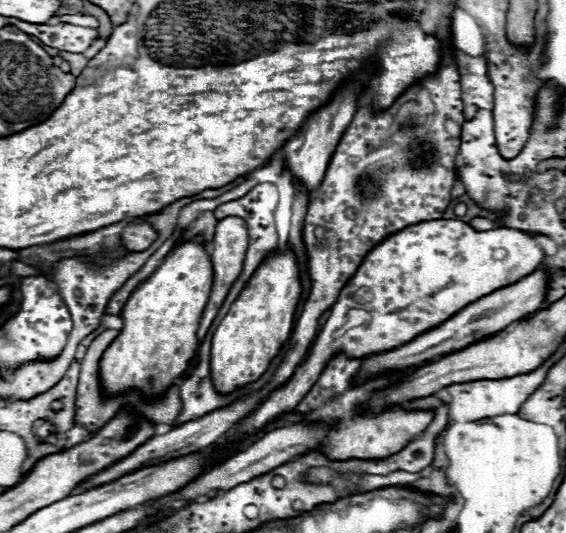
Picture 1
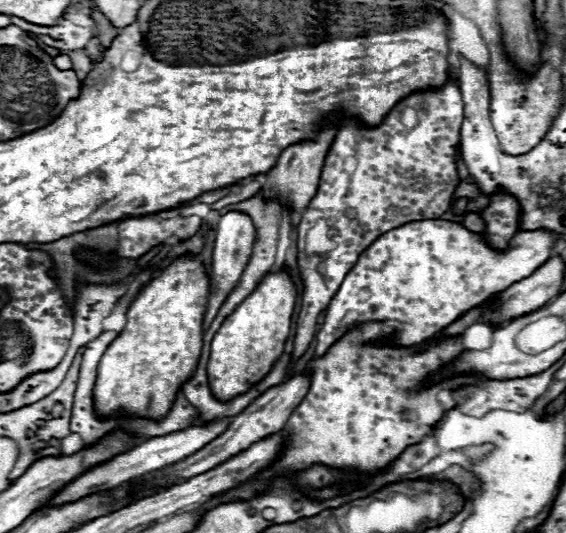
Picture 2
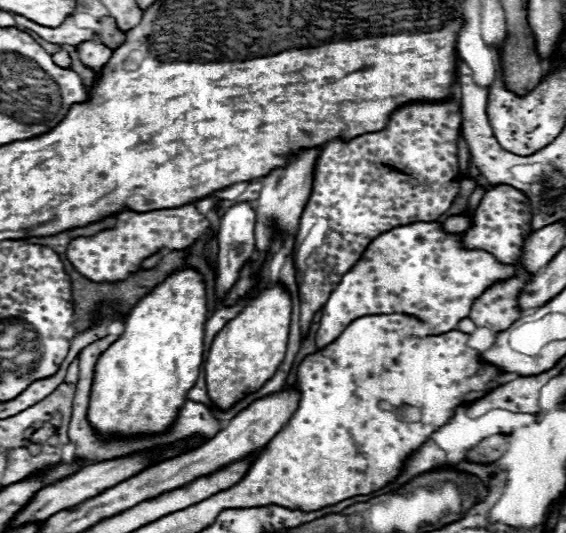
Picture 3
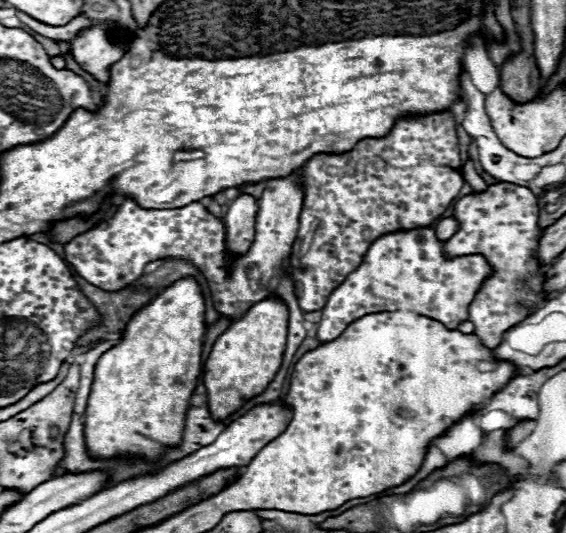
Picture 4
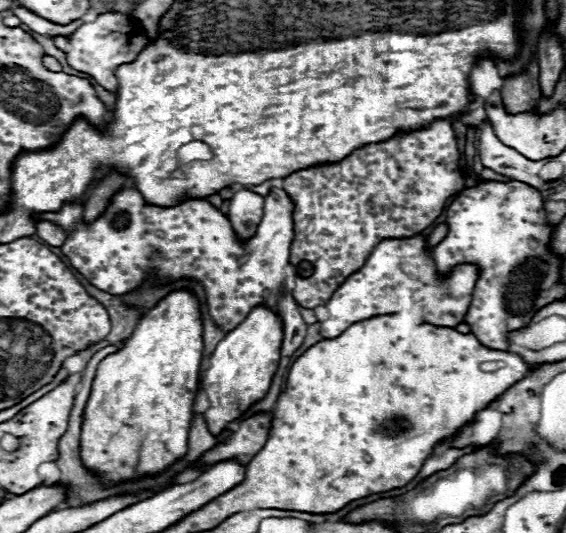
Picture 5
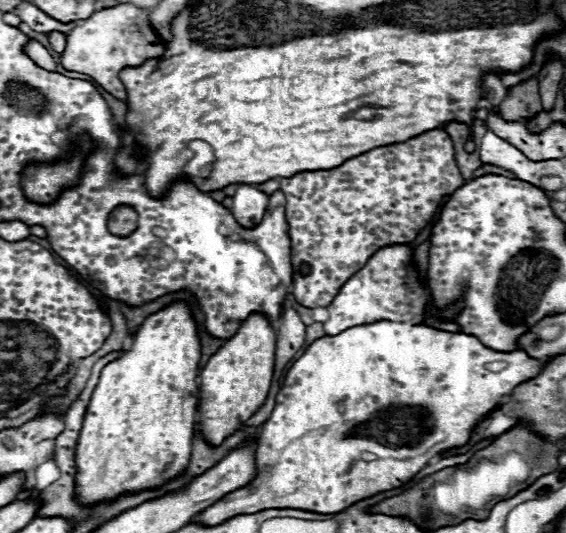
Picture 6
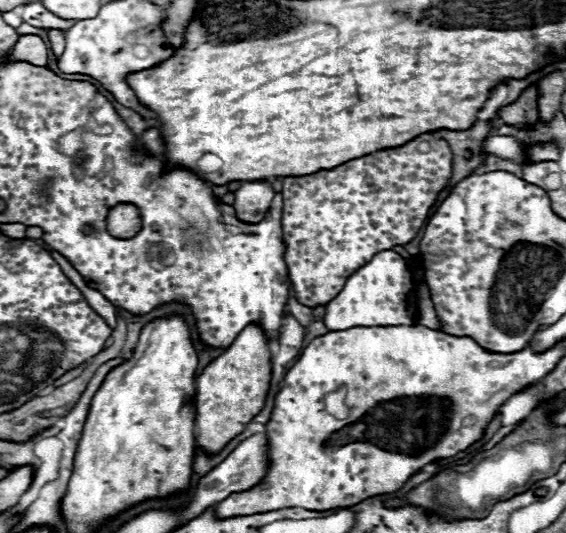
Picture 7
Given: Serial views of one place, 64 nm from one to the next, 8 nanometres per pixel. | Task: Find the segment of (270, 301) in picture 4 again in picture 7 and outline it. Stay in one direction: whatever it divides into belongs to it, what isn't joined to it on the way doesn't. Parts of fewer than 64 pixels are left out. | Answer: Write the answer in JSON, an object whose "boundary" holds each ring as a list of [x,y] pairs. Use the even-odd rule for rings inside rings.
{"boundary":[[[248,324],[236,340],[196,378],[196,444],[206,454],[218,454],[264,408],[272,378],[270,340],[258,324]]]}

